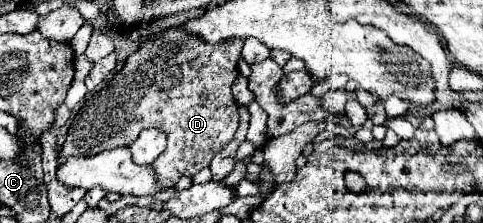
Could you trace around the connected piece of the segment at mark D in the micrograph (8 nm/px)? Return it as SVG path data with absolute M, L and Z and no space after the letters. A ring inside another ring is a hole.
M173 26L155 34L139 50L135 50L123 64L121 70L93 96L89 96L79 112L73 116L67 130L67 138L61 146L61 156L95 156L103 150L117 146L129 146L135 136L145 128L159 128L167 134L169 144L152 167L159 186L171 187L181 176L195 176L201 168L209 166L211 158L223 150L239 128L239 106L231 92L237 78L237 60L241 58L243 40L221 40L217 44L203 42L199 36L185 30L185 26Z

